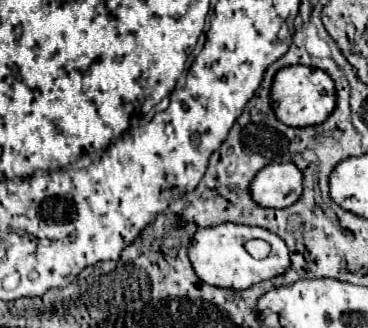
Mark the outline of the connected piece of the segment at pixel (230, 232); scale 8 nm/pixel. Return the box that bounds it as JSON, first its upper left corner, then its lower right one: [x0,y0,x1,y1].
[188,223,290,289]

